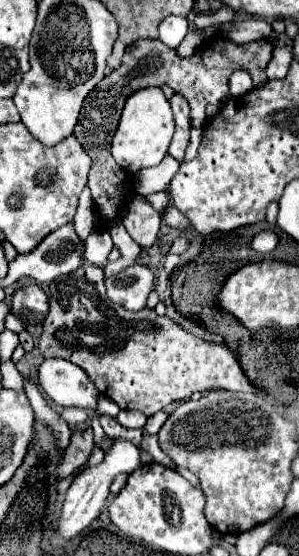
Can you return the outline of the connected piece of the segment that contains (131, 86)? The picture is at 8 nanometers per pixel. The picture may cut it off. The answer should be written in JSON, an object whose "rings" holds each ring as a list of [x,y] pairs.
{"rings":[[[139,39],[137,43],[129,45],[123,55],[121,67],[111,71],[87,95],[81,115],[79,115],[79,121],[75,125],[77,141],[81,141],[83,149],[93,159],[93,165],[89,171],[89,189],[91,189],[91,195],[93,195],[99,215],[109,223],[119,221],[119,217],[121,217],[123,197],[119,195],[117,185],[129,181],[129,175],[115,163],[109,149],[111,149],[111,139],[113,139],[117,123],[119,123],[119,115],[123,111],[123,103],[129,95],[133,95],[135,91],[145,89],[145,87],[169,85],[175,93],[179,93],[181,97],[187,99],[187,103],[191,107],[191,125],[201,127],[203,121],[207,119],[207,115],[205,115],[207,105],[221,109],[225,99],[229,97],[229,87],[227,87],[229,75],[237,69],[245,69],[245,71],[249,71],[249,75],[253,79],[253,87],[257,89],[257,87],[265,85],[265,81],[267,81],[265,67],[271,57],[273,57],[273,43],[269,39],[259,39],[259,41],[251,41],[251,43],[243,43],[243,45],[233,43],[233,41],[211,41],[211,43],[207,41],[191,57],[179,57],[179,53],[175,49],[169,49],[161,41],[153,41],[153,39]]]}

